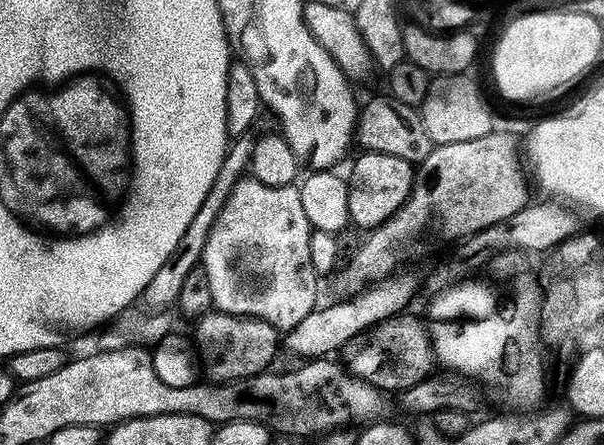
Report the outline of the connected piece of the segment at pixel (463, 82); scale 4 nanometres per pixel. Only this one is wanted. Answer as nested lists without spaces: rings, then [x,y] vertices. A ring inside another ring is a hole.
[[[445,74],[437,77],[429,85],[418,111],[430,140],[437,146],[446,144],[462,144],[462,140],[478,140],[478,136],[492,133],[492,110],[484,99],[476,82],[464,74]]]

